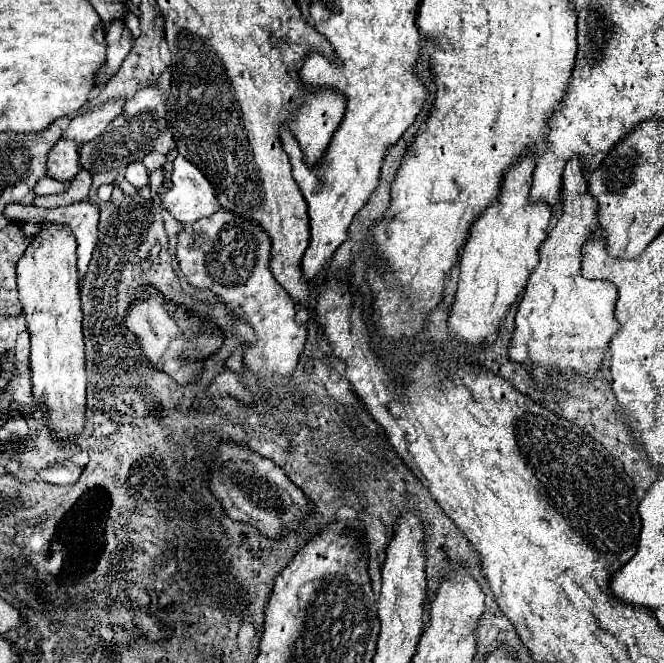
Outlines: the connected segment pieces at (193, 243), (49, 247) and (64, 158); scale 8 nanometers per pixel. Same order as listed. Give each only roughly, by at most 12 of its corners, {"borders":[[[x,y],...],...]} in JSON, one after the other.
{"borders":[[[227,211],[179,233],[199,289],[241,305],[257,343],[243,363],[289,377],[305,345],[269,271],[269,237]],[[41,221],[17,263],[33,395],[75,441],[85,421],[77,243]],[[59,139],[47,155],[47,175],[73,181],[79,145]]]}

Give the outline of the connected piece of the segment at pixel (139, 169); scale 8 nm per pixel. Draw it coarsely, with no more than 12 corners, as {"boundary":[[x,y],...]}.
{"boundary":[[141,161],[127,165],[125,179],[137,189],[149,183]]}

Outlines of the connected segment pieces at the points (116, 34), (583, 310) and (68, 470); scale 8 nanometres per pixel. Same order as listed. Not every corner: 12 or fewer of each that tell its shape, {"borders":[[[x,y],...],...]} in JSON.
{"borders":[[[123,21],[107,27],[107,63],[97,73],[103,87],[129,55],[133,35]],[[583,161],[517,307],[509,347],[547,373],[593,379],[617,331],[617,287],[581,275],[599,225]],[[69,459],[41,469],[39,477],[47,483],[69,485],[81,469]]]}

